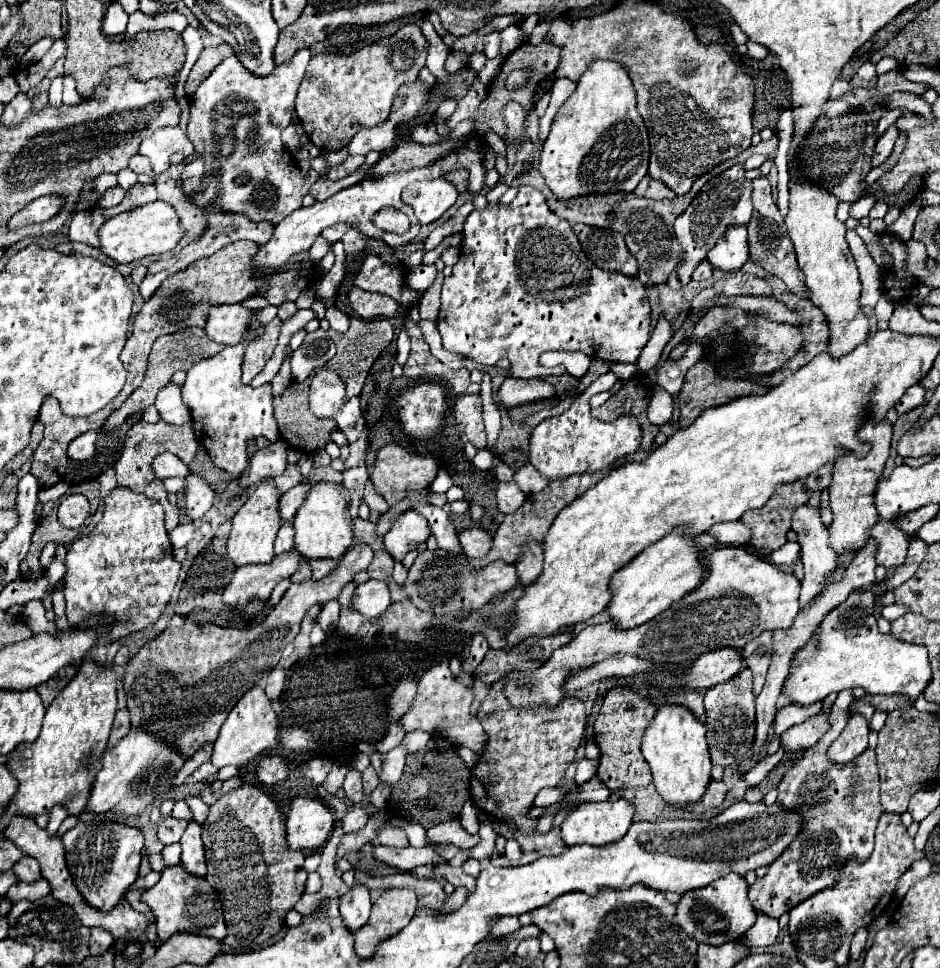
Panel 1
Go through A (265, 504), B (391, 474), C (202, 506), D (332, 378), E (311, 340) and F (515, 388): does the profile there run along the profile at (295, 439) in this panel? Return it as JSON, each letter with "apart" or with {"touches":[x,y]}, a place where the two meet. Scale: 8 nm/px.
{"A":"apart","B":"apart","C":"apart","D":{"touches":[312,412]},"E":{"touches":[302,381]},"F":"apart"}

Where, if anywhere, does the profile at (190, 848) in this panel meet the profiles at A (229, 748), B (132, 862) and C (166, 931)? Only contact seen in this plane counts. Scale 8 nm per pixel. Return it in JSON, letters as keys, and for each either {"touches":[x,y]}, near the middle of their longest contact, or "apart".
{"A":"apart","B":"apart","C":{"touches":[190,872]}}

